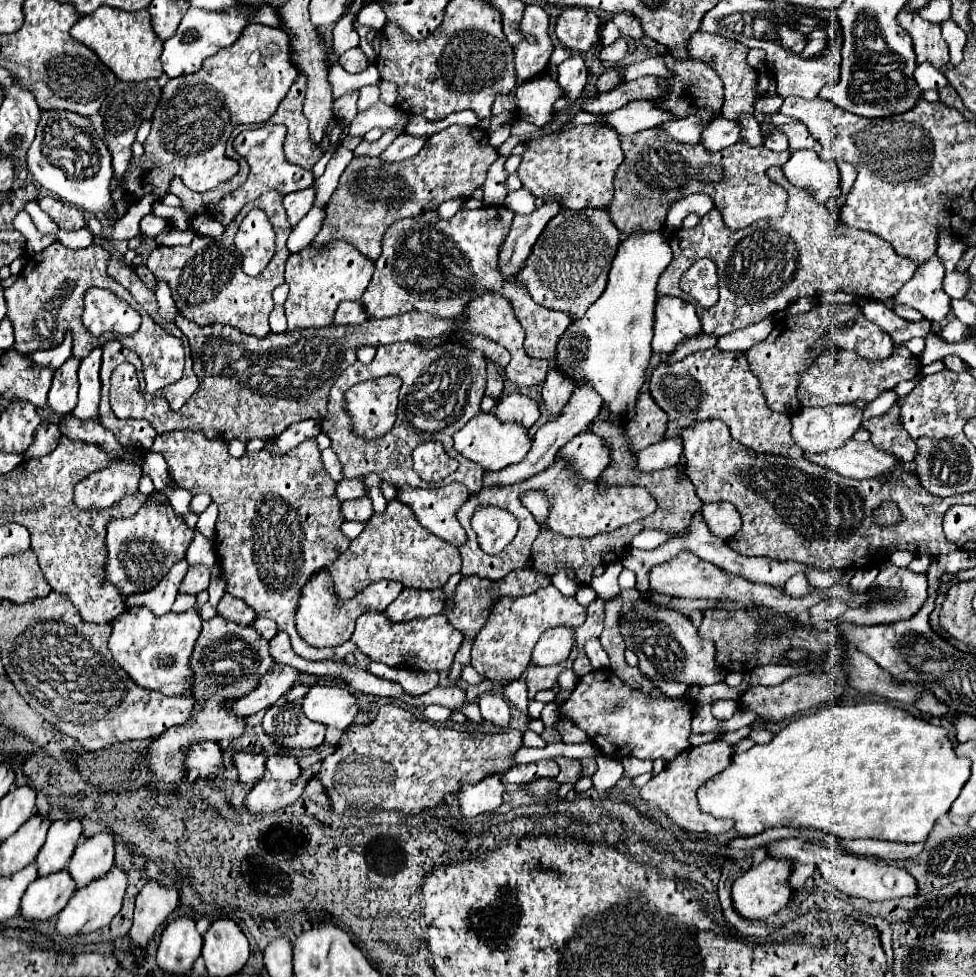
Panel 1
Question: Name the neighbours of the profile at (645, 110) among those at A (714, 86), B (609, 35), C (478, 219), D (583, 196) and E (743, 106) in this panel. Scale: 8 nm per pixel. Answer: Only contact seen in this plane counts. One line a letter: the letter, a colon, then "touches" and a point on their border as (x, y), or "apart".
A: touches (663, 109)
B: apart
C: apart
D: touches (581, 125)
E: apart

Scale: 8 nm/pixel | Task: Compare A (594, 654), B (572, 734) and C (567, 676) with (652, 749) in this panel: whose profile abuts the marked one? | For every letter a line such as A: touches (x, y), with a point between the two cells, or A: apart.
A: touches (601, 669)
B: touches (577, 726)
C: touches (576, 684)

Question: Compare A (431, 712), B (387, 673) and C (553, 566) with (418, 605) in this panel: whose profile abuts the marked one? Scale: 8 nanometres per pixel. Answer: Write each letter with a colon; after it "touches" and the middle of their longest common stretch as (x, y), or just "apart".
A: apart
B: apart
C: apart

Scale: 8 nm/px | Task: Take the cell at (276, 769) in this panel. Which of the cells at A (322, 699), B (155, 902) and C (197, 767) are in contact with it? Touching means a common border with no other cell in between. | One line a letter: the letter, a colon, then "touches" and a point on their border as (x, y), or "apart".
A: apart
B: apart
C: apart

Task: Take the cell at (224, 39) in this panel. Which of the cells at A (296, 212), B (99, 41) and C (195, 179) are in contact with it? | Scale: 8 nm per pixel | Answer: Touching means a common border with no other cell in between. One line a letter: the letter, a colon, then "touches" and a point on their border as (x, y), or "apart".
A: apart
B: touches (160, 57)
C: touches (211, 56)

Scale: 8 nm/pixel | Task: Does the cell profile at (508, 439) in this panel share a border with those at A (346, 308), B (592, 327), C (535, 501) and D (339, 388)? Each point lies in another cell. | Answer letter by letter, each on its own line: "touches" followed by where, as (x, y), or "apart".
A: apart
B: apart
C: apart
D: touches (460, 453)

